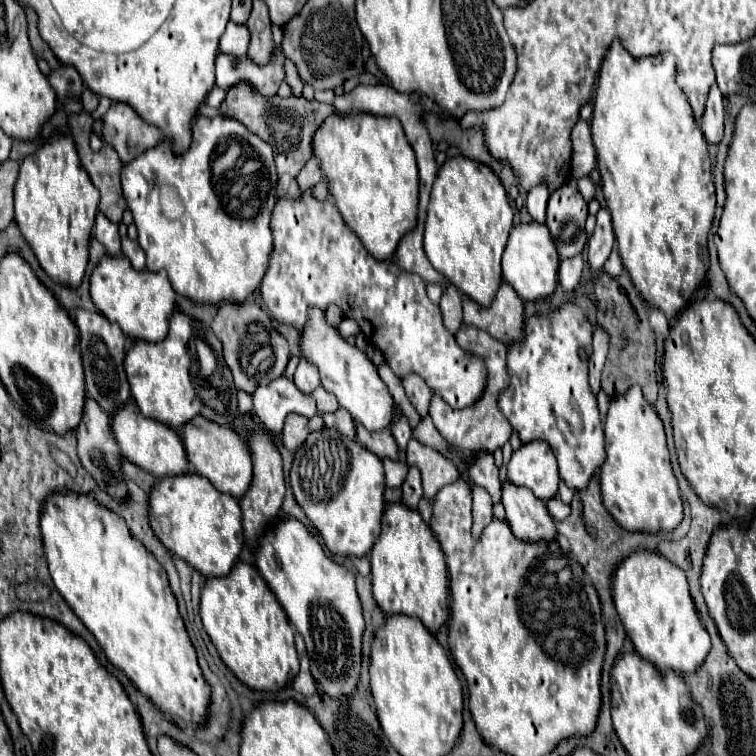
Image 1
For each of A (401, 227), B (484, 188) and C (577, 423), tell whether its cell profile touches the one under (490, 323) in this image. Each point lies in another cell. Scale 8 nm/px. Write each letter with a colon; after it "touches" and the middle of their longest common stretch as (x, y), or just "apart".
A: apart
B: touches (480, 303)
C: touches (522, 334)

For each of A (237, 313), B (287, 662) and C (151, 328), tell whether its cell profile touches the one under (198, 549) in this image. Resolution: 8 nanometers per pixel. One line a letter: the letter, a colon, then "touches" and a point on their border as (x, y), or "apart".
A: apart
B: touches (225, 574)
C: apart

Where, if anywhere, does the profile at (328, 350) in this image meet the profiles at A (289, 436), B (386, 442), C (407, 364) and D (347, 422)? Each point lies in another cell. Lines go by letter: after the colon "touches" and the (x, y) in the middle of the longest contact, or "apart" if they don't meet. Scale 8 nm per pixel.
A: apart
B: touches (368, 429)
C: touches (306, 314)
D: touches (348, 412)

